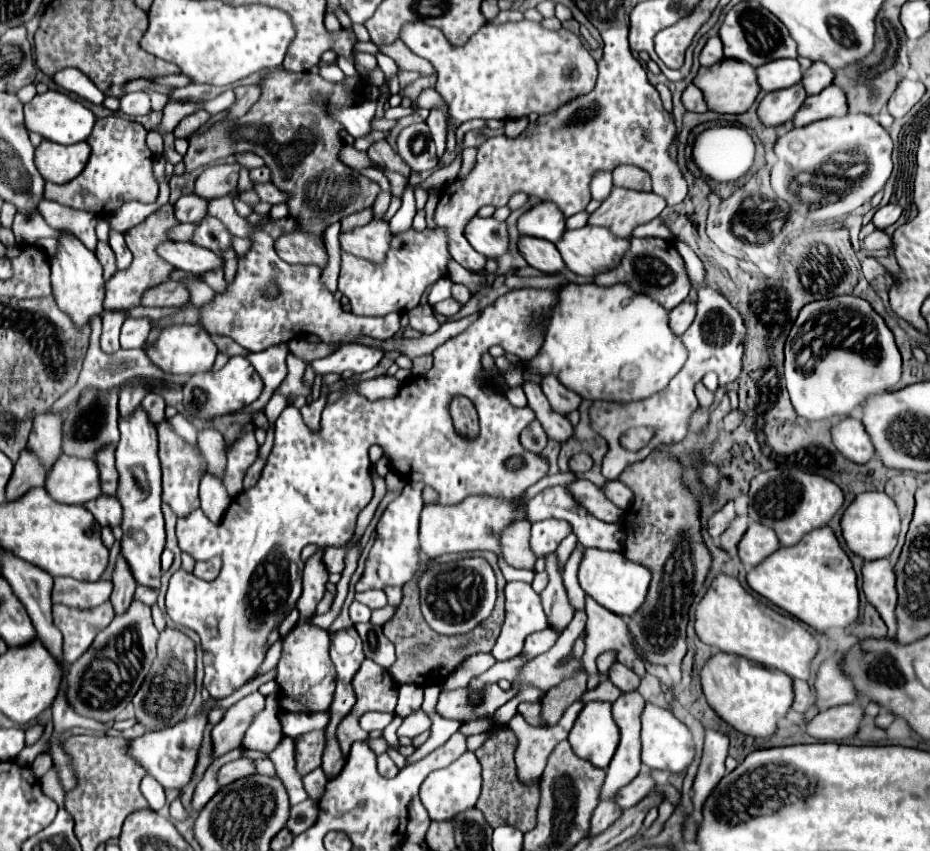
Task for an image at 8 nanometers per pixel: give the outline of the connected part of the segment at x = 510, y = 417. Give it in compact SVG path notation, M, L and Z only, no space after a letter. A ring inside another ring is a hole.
M562 287L516 289L508 295L502 295L502 299L494 301L492 305L488 305L488 309L482 311L482 317L474 325L470 325L468 331L448 339L444 345L434 349L432 353L434 367L426 375L408 377L394 397L368 401L364 395L358 393L354 381L346 383L340 389L342 393L340 399L324 407L324 423L320 433L310 433L298 409L284 409L276 421L274 447L268 455L268 463L258 483L252 489L242 491L238 497L234 497L230 511L226 511L226 515L218 525L210 523L210 519L198 509L199 481L207 470L202 451L198 449L198 445L190 445L182 437L178 437L174 427L166 419L158 423L162 499L164 503L168 503L177 517L182 517L182 521L178 521L176 525L178 543L196 561L208 561L214 555L222 557L222 571L214 581L202 581L196 579L194 573L178 569L170 577L170 585L168 585L170 619L176 625L188 627L200 635L200 645L204 651L204 685L212 697L228 697L256 675L258 667L266 657L266 651L270 649L272 631L276 631L278 625L284 621L284 617L292 609L296 609L296 601L302 595L302 569L304 569L300 551L310 543L320 547L330 547L330 545L342 547L350 541L358 513L373 497L372 479L367 477L371 465L368 459L370 445L380 445L386 451L390 467L398 473L398 477L402 477L404 483L420 481L424 485L434 487L438 491L440 505L458 505L470 495L512 499L522 495L530 485L534 485L548 473L548 463L540 455L524 451L519 442L522 429L536 419L534 411L530 407L514 407L506 399L502 389L498 389L494 383L480 379L480 371L482 371L480 359L492 345L500 345L506 352L524 361L534 358L544 341L542 335L544 327L538 321L546 319L548 313L554 309L554 305L558 303L560 289ZM452 395L466 395L474 403L476 411L488 409L484 413L478 413L480 433L474 439L466 439L458 431L454 431L452 417L446 411ZM516 456L523 457L524 465L520 469L510 469L508 459Z

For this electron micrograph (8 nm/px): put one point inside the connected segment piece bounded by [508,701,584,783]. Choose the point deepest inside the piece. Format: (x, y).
(535, 744)

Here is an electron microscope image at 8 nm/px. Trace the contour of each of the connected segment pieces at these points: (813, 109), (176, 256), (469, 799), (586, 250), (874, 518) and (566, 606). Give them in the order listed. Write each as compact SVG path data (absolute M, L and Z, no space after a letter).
M830 85L822 93L806 97L802 109L794 117L794 127L806 127L814 121L828 117L842 117L846 113L848 113L846 93L838 85Z
M164 241L156 247L156 253L170 263L174 269L186 271L186 273L202 273L216 267L222 267L222 257L216 253L210 253L194 243L176 243L176 241Z
M471 751L463 753L446 769L436 769L434 773L430 773L420 787L420 799L422 799L424 807L428 809L430 819L444 821L444 819L452 819L454 815L466 811L466 809L472 809L478 801L480 787L482 787L480 773L482 773L480 763L478 763L475 753Z
M586 225L582 229L566 231L562 241L556 243L556 247L562 253L562 259L566 261L570 271L574 271L580 277L596 277L596 275L606 273L606 271L620 265L622 257L630 249L630 239L628 237L616 237L610 229L604 229L604 227Z
M880 491L860 493L852 505L842 515L842 535L850 551L860 555L864 561L874 561L882 557L890 557L896 547L900 533L900 513L894 501Z
M556 553L546 555L546 573L550 581L548 581L548 587L540 593L542 605L546 609L546 615L550 615L550 627L564 629L574 617L574 607L570 605L566 587L562 583L562 569L558 565Z

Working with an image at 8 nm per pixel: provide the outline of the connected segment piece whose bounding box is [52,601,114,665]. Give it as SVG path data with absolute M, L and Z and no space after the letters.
M110 601L86 611L66 605L54 605L52 615L54 615L54 623L64 635L64 653L68 665L80 659L82 653L88 651L94 637L114 619Z

